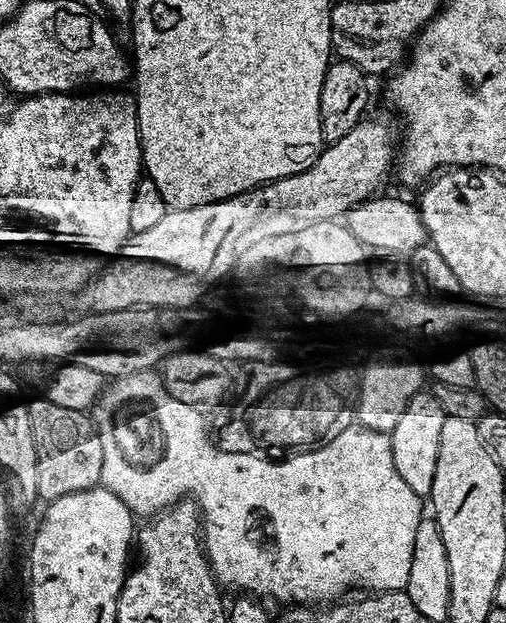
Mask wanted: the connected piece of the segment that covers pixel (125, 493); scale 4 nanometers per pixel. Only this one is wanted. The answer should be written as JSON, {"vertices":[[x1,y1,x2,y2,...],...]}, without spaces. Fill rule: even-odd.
{"vertices":[[152,369,149,371,138,371,137,373,133,373,132,375,121,375,118,376,118,378,116,378,112,383,115,384,113,384,112,387,110,384,110,386,108,386,106,390,104,390,103,394,99,396,99,400,97,400,97,402,91,406,89,414,93,426,96,427,97,424,101,423,101,427,103,427,103,429,107,429,107,433,105,433,105,435,109,435,109,415,117,415,117,412,120,410,119,406,121,406,122,403,151,403,152,409,150,408,150,410,153,412,153,418,157,424,158,434,162,435,163,437,163,443,169,443,171,447,173,447,173,445,183,445,183,471,187,469,187,473,183,473,183,475,179,473,179,479,177,479,177,477,175,477,175,473,173,473,173,471,175,471,175,465,173,465,173,463,169,461,171,457,169,457,169,455,163,455,165,456,165,461,167,461,167,463,165,463,165,473,153,473,153,475,147,475,145,479,141,479,141,483,145,483,145,485,113,485,113,490,111,491,117,497,121,497,121,501,125,501,125,505,130,509,132,516,135,517,139,517,139,515,147,515,143,517,154,517,158,515,160,511,166,511,167,508,174,507,176,503,186,500,188,497,193,497,194,502,197,504,201,512,201,534,203,536,203,549,207,552,207,560,211,562,211,566,215,572,216,580,218,580,218,582,222,584,224,588,240,587,240,589,243,590,240,592,243,593,254,593,256,596,259,597,264,597,263,595,272,595,272,597,275,599,291,599,287,601,294,601,296,604,299,605,315,605,318,604,318,599,327,599,323,601,338,600,340,597,346,596,343,594,345,594,346,591,350,589,350,587,368,587,368,592,371,593,382,593,384,591,401,591,406,588,407,582,409,581,409,565,413,565,413,536,417,533,417,525,422,521,422,519,425,518,425,511,423,511,424,500,417,493,413,493,413,489,409,489,409,485,405,485,405,481,403,480,403,478,401,478,401,473,397,473,397,465,393,465,393,449,391,448,390,434,384,433,382,431,371,431,368,429,368,427,353,425,349,429,345,429,345,433,341,433,341,437,333,437,333,441,329,441,323,447,317,447,309,451,301,451,292,454,290,457,280,458,283,459,280,461,280,463,270,463,270,458,261,455,250,455,249,453,229,453,225,449,221,449,218,445,218,442,216,442,216,440,213,438,212,432,211,435,209,432,207,432,207,423,205,420,203,420,204,412,198,407,187,405,182,401,177,401,177,399,169,393,168,389,163,384,162,374,160,374,158,370],[251,543,253,546,256,547,257,550,260,551,261,554,267,555,267,559,251,559]]}

